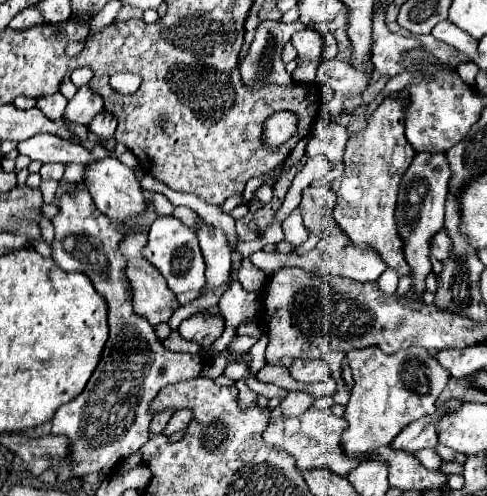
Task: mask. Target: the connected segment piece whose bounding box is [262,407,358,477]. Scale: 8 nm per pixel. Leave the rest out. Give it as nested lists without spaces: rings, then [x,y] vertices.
[[[310,407],[300,417],[284,417],[284,415],[278,417],[274,423],[268,425],[262,437],[266,445],[290,453],[296,461],[298,473],[312,469],[332,469],[336,475],[346,477],[358,465],[358,461],[350,461],[340,449],[340,435],[344,429],[346,429],[346,419],[332,415],[330,409],[324,411]]]

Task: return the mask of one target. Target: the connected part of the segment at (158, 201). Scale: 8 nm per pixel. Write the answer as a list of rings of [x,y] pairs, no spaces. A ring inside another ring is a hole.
[[[150,193],[150,201],[152,201],[158,215],[170,215],[174,209],[174,205],[162,193]]]

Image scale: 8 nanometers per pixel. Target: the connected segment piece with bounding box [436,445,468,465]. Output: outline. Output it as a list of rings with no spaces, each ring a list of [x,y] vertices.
[[[436,445],[436,453],[440,455],[440,459],[442,459],[442,461],[448,461],[448,463],[464,465],[464,463],[468,461],[468,457],[466,457],[466,455],[462,455],[462,453],[454,451],[454,449],[448,449],[448,447],[444,447],[444,445]]]

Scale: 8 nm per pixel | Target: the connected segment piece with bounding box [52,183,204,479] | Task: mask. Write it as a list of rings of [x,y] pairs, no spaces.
[[[80,183],[74,191],[60,197],[58,207],[60,213],[52,219],[56,229],[52,259],[62,271],[84,273],[92,281],[98,295],[106,299],[110,337],[84,391],[56,411],[52,419],[52,435],[64,435],[70,439],[70,453],[64,461],[74,477],[84,479],[90,473],[108,477],[128,455],[136,453],[148,441],[148,403],[166,385],[200,377],[204,359],[202,355],[172,353],[164,349],[146,317],[134,313],[130,301],[130,281],[126,281],[124,273],[126,263],[118,253],[122,229],[118,229],[112,219],[98,213],[88,189]]]

